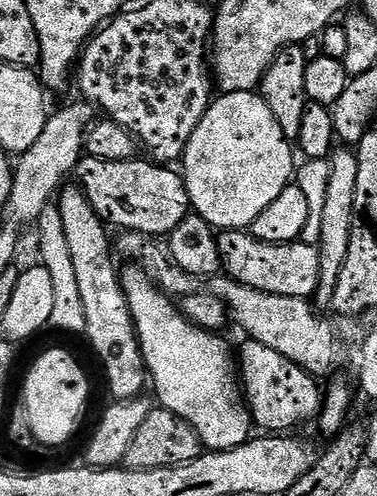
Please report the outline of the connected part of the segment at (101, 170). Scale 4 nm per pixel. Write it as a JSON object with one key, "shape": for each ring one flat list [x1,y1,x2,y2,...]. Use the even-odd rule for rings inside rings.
{"shape":[[87,154,78,161,76,183,100,218,123,227,121,230,126,233,168,237,184,217,192,214,185,178,173,166,159,165,142,157,110,161]]}

